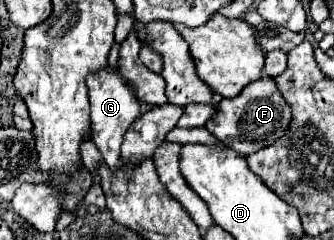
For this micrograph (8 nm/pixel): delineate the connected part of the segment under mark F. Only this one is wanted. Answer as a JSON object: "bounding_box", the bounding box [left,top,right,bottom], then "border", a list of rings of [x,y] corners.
{"bounding_box":[206,77,288,156],"border":[[[264,77],[252,85],[246,85],[246,89],[240,91],[240,95],[236,95],[234,99],[222,99],[222,103],[218,105],[218,113],[212,117],[212,121],[206,123],[206,129],[230,149],[248,156],[268,145],[270,139],[282,137],[288,131],[288,123],[288,103],[278,93],[276,83],[270,77]]]}

